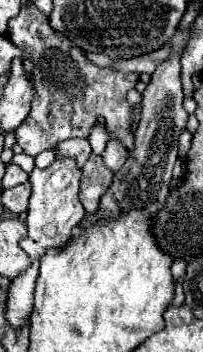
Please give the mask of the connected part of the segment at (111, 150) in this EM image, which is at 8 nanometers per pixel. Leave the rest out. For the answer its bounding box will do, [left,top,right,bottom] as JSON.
[102,140,128,172]

